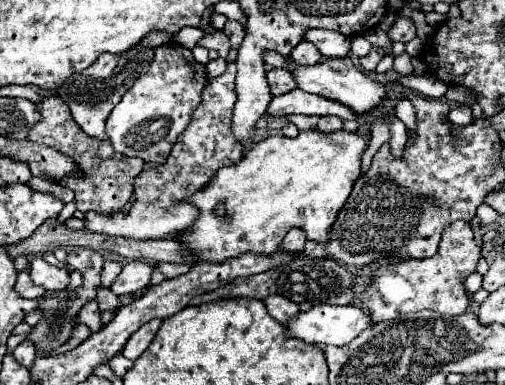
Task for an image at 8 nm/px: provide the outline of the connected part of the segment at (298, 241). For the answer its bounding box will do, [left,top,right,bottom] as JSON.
[281,227,307,253]

